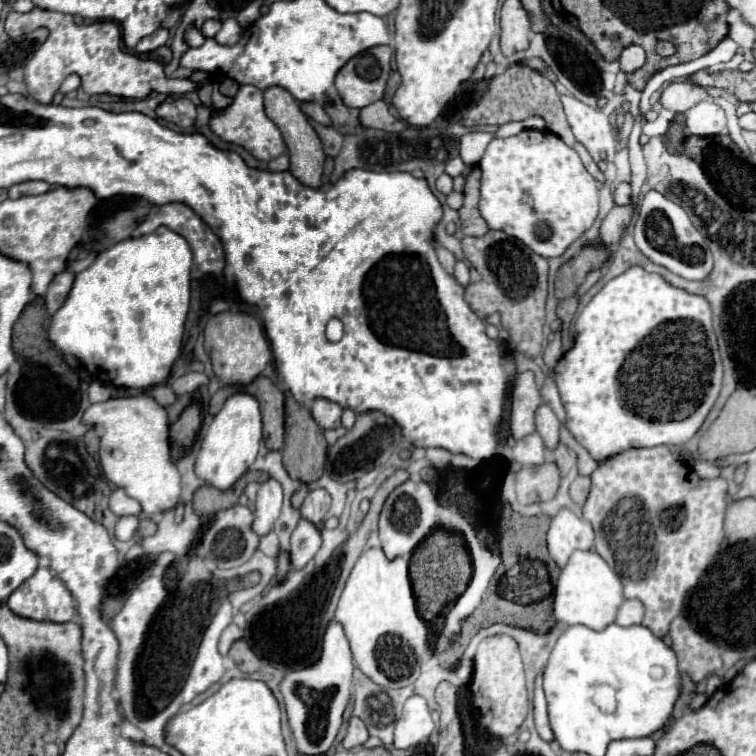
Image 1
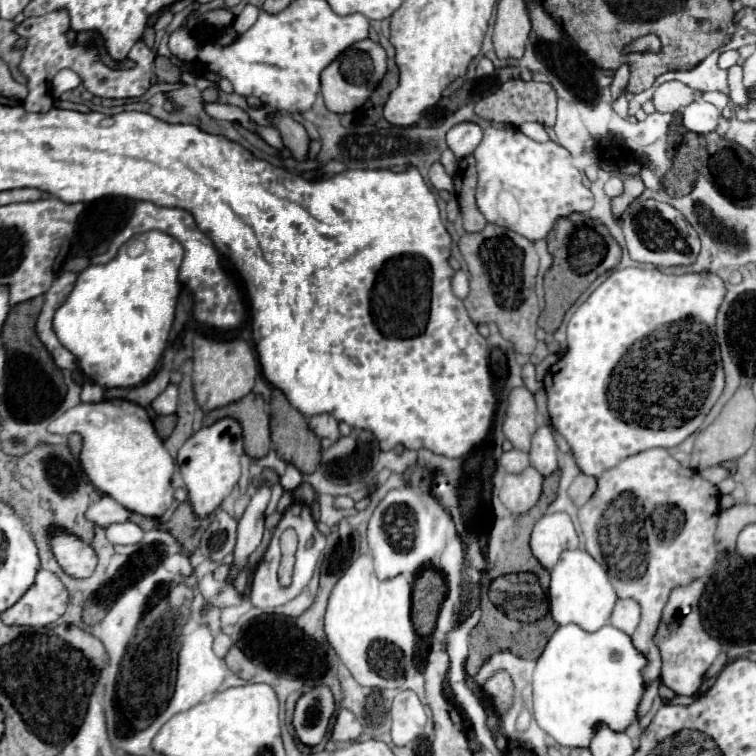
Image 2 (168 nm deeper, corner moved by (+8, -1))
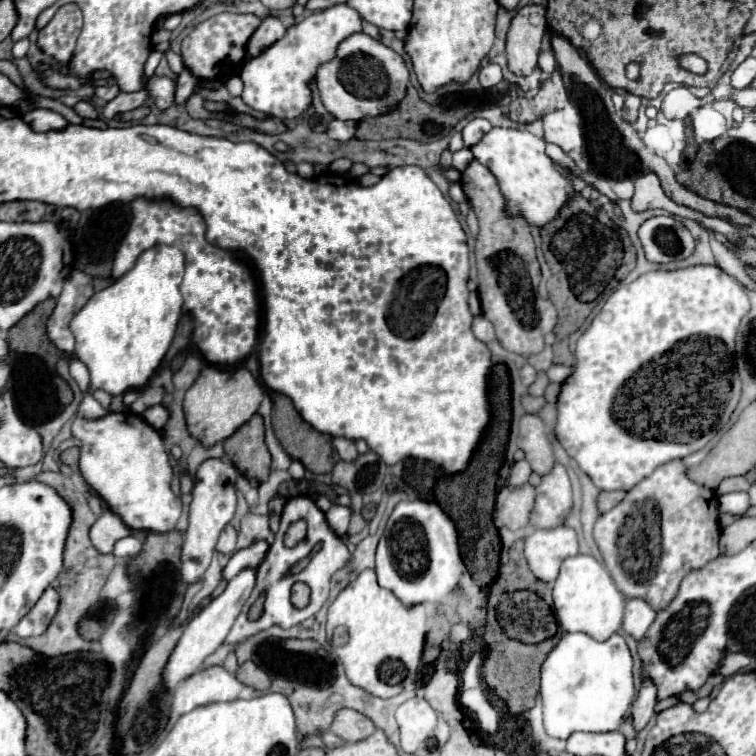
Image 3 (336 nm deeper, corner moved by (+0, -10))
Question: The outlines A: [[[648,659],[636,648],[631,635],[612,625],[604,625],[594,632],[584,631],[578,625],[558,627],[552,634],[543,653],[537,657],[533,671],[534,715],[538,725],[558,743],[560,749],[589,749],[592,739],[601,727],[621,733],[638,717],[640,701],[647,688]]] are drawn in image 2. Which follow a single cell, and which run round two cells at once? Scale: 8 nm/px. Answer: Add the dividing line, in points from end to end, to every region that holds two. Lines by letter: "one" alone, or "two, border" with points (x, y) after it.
A: one

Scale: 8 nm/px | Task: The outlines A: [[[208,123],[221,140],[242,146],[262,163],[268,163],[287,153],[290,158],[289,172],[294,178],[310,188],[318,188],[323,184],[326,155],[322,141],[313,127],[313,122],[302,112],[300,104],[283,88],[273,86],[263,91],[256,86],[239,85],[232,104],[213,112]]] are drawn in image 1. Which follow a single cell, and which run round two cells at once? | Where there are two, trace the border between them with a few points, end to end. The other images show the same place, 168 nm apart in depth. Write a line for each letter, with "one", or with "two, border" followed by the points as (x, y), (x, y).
A: two, border (263, 91), (262, 100), (265, 115), (279, 130), (287, 152)

